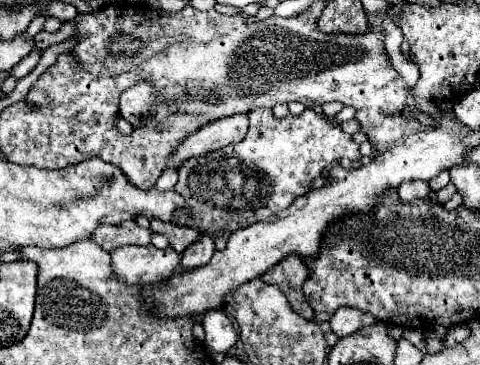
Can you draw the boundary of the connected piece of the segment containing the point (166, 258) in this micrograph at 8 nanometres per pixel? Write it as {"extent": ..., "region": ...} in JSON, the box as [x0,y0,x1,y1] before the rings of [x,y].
{"extent":[110,245,180,285],"region":[[[126,245],[110,255],[116,277],[128,285],[160,283],[172,277],[180,265],[180,253],[172,247],[158,249],[154,245]]]}

